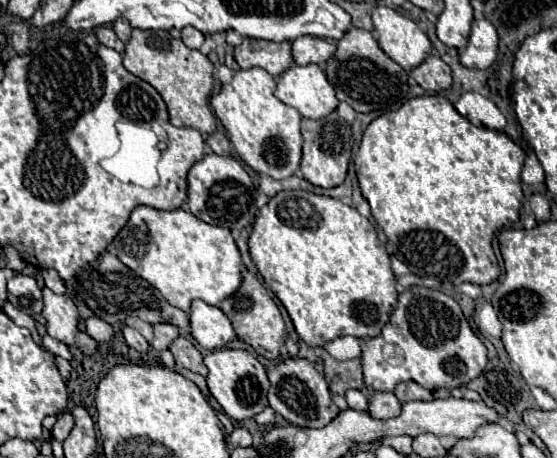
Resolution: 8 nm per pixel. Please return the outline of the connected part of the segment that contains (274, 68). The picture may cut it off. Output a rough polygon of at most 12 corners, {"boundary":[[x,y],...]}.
{"boundary":[[244,38],[234,48],[240,68],[280,76],[292,66],[290,42]]}

